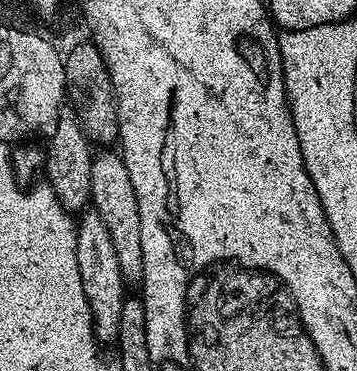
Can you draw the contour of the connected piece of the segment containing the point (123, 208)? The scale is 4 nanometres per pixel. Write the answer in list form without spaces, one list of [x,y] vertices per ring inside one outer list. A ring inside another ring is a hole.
[[[104,149],[92,157],[90,200],[91,206],[103,220],[104,227],[108,227],[108,235],[116,251],[116,260],[120,262],[122,278],[126,280],[127,286],[134,287],[141,282],[144,275],[144,247],[140,245],[139,204],[136,201],[136,191],[133,190],[127,165],[117,152],[112,152],[114,151]]]

